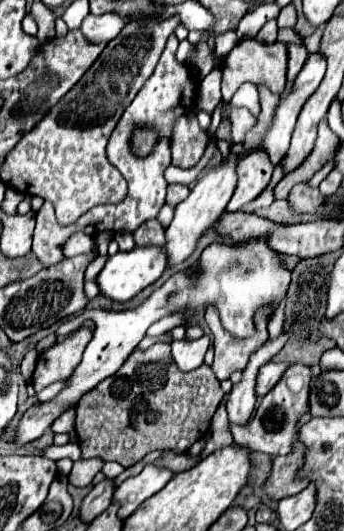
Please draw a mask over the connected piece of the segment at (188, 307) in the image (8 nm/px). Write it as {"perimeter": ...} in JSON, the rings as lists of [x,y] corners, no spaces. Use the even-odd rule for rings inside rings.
{"perimeter":[[[252,240],[246,246],[214,242],[202,252],[202,258],[198,264],[200,264],[200,276],[198,276],[198,272],[174,274],[172,278],[168,278],[164,282],[164,286],[160,286],[156,292],[152,292],[152,296],[148,300],[144,300],[138,308],[120,310],[120,312],[85,308],[81,313],[64,321],[56,331],[57,337],[67,336],[77,322],[83,323],[87,319],[93,320],[96,324],[94,336],[88,342],[82,362],[74,370],[74,374],[68,378],[68,384],[64,386],[64,390],[56,398],[44,402],[44,404],[34,404],[22,416],[20,426],[18,426],[18,444],[38,440],[62,412],[76,406],[78,400],[86,392],[96,388],[104,378],[112,376],[126,362],[126,358],[138,346],[138,342],[146,336],[146,330],[160,318],[180,312],[180,310],[196,314],[198,310],[204,310],[210,304],[214,304],[222,316],[222,326],[230,334],[250,336],[250,332],[254,330],[254,320],[250,320],[250,316],[254,316],[254,308],[260,308],[262,304],[266,304],[266,300],[274,300],[274,308],[276,308],[290,284],[290,270],[278,262],[278,254],[270,252],[270,248],[266,248],[266,244],[256,242],[256,240]]]}

